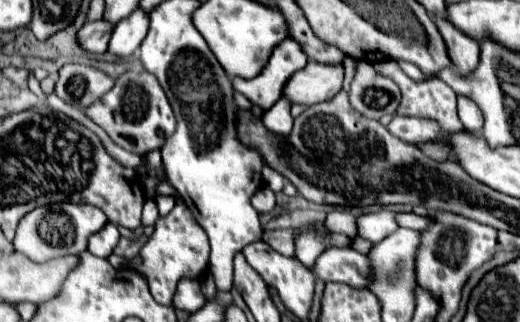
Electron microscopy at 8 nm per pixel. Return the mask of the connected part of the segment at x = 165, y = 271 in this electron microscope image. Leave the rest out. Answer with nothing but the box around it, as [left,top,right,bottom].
[134,200,210,304]

